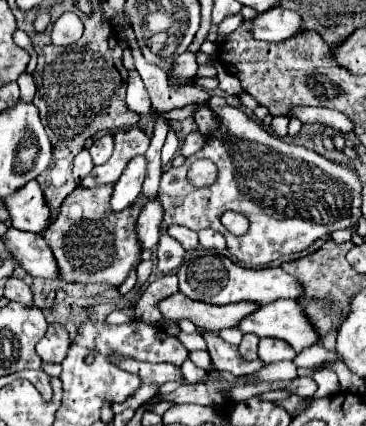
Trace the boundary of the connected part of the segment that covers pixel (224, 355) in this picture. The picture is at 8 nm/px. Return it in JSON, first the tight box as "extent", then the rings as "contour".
{"extent":[197,328,265,376],"contour":[[[197,328],[197,332],[205,338],[209,346],[209,354],[211,354],[215,370],[227,370],[233,376],[243,376],[243,374],[253,374],[265,366],[259,358],[253,362],[243,360],[239,354],[239,348],[227,344],[217,332],[211,332],[205,328]]]}

